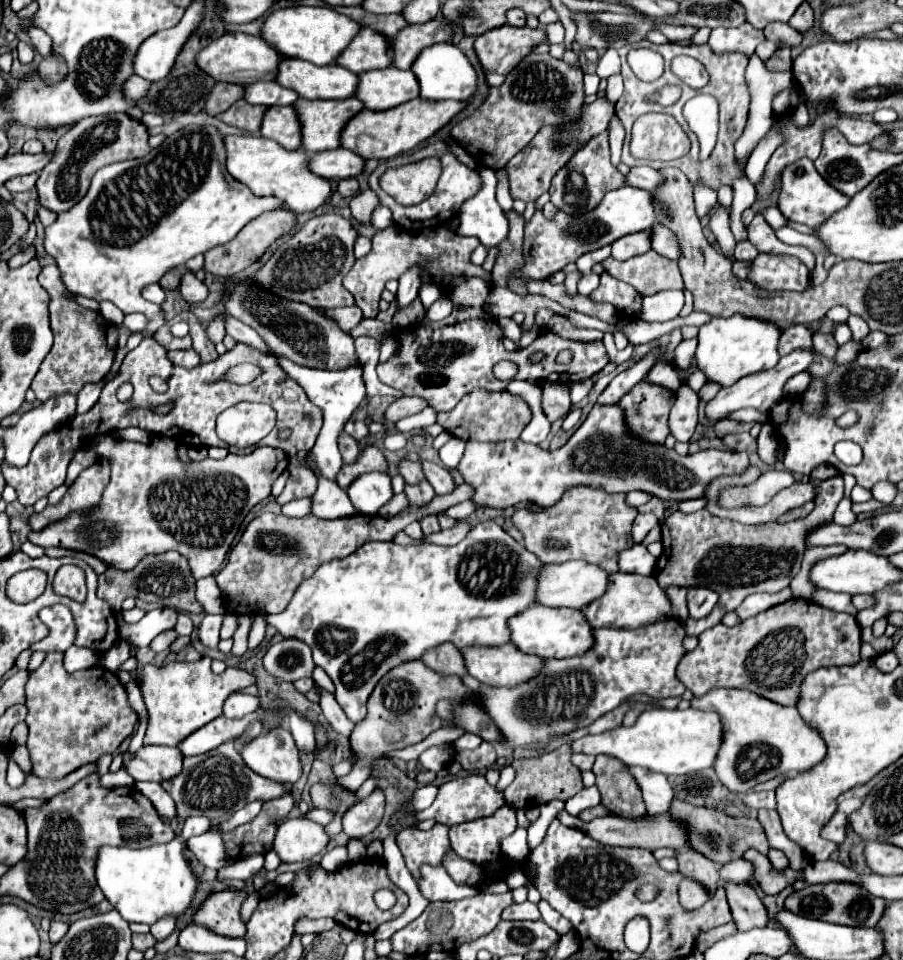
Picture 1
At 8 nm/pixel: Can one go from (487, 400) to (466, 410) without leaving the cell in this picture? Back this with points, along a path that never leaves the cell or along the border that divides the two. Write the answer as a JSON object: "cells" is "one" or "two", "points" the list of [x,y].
{"cells":"one","points":[[479,409]]}

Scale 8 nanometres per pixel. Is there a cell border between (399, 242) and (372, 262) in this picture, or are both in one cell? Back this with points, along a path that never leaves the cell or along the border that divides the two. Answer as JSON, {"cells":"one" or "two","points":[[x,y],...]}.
{"cells":"one","points":[[392,259]]}

